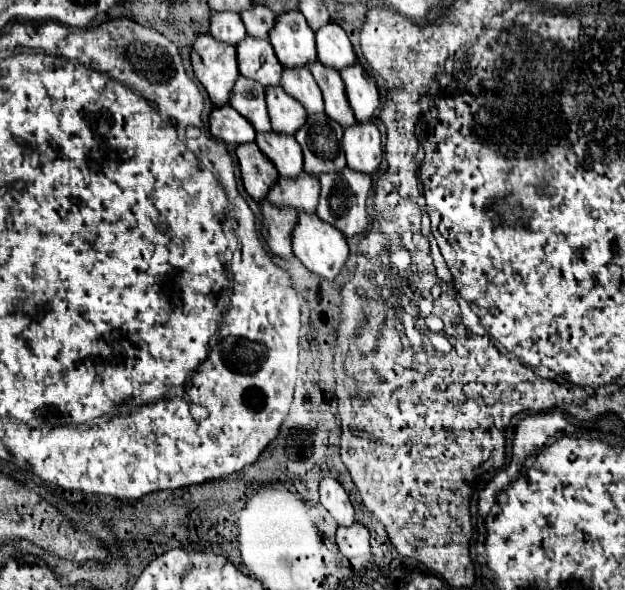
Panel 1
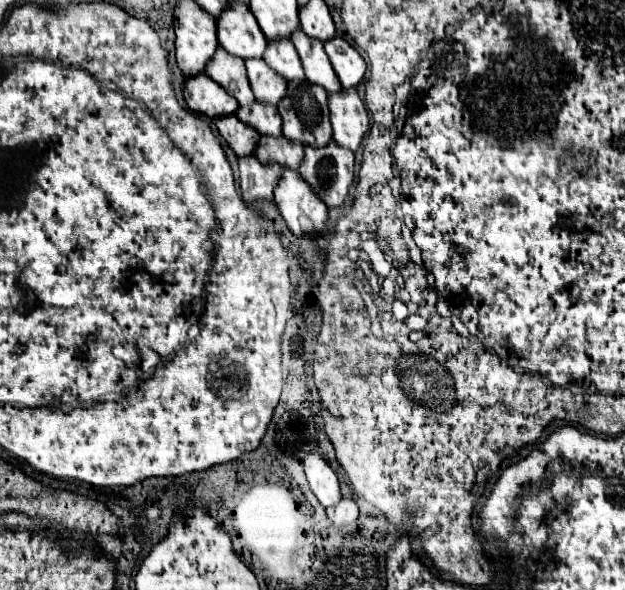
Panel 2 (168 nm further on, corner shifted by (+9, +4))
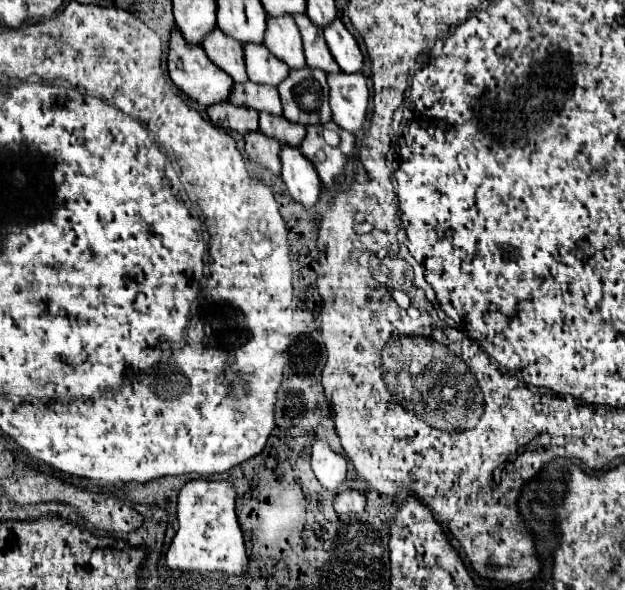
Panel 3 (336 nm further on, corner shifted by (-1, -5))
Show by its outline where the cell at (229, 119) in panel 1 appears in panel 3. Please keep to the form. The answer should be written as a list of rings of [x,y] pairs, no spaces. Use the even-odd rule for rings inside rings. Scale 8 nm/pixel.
[[[176,29],[172,33],[172,39],[170,39],[170,53],[168,53],[168,73],[170,73],[170,79],[174,81],[174,85],[184,91],[192,101],[196,101],[200,107],[212,107],[216,103],[226,103],[230,101],[228,95],[232,93],[232,87],[234,87],[234,81],[224,73],[220,71],[206,55],[204,55],[204,49],[202,47],[190,47],[184,37],[180,35],[180,31]]]

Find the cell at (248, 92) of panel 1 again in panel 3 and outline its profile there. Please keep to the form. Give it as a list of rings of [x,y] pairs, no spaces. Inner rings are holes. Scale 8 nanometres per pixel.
[[[216,27],[204,39],[202,47],[204,47],[208,59],[216,67],[226,71],[234,79],[234,83],[246,83],[248,81],[246,63],[244,63],[244,49],[240,43],[236,43],[236,39],[228,39],[228,35],[218,31],[218,27]]]

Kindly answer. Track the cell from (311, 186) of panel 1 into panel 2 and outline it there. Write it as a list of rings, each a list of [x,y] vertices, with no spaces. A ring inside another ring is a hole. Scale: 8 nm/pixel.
[[[260,136],[254,154],[260,162],[278,162],[282,168],[298,170],[304,154],[304,146],[298,140],[288,140],[284,136]]]

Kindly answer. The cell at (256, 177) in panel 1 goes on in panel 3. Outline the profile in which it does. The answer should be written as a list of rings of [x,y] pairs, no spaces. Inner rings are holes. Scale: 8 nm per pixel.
[[[220,103],[220,105],[208,107],[208,115],[214,125],[226,131],[236,131],[240,135],[258,131],[258,113],[246,107],[236,107],[232,103]]]

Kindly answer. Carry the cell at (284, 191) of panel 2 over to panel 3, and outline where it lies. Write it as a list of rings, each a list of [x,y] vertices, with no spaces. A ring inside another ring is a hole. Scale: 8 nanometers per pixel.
[[[282,147],[282,181],[288,187],[292,199],[308,209],[312,209],[322,193],[322,183],[312,167],[312,163],[302,155],[300,149]]]

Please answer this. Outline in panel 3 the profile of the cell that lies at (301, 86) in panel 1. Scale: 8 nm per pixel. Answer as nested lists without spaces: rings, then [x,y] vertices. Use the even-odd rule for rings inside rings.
[[[268,17],[268,29],[266,29],[266,39],[264,45],[272,55],[282,59],[290,69],[304,69],[306,59],[302,51],[302,39],[298,33],[298,27],[292,17],[280,17],[272,19]]]

